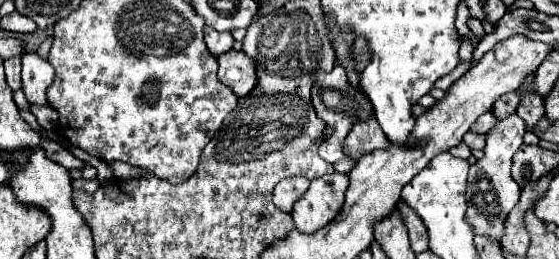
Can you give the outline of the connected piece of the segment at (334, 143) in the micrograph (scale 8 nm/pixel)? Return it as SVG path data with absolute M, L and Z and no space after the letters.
M334 65L334 69L330 73L320 73L318 79L314 81L314 87L312 87L312 105L318 113L318 117L326 123L326 127L332 129L332 135L326 137L326 141L320 145L320 157L328 163L336 163L340 159L346 157L344 153L344 139L346 135L352 131L354 123L358 123L360 119L368 119L374 115L374 107L370 103L370 99L366 99L366 93L352 87L348 83L348 75L344 71L342 65Z

